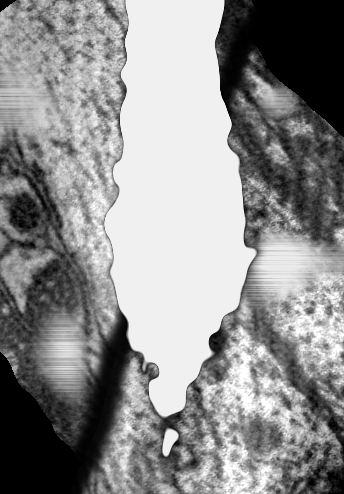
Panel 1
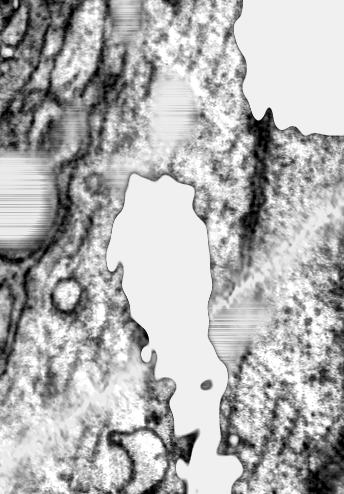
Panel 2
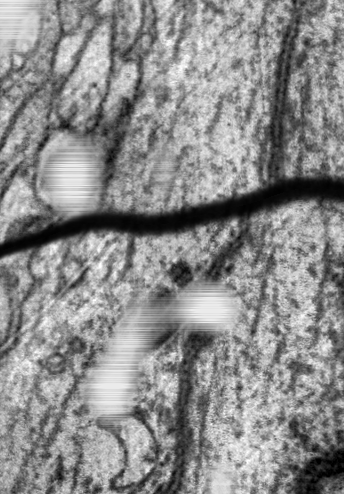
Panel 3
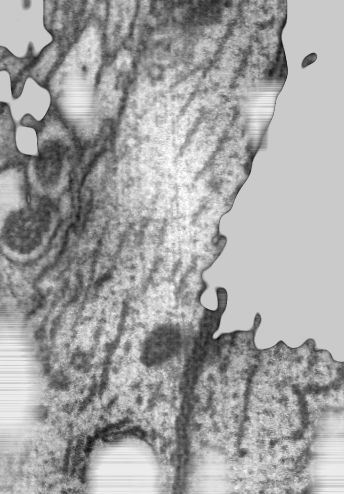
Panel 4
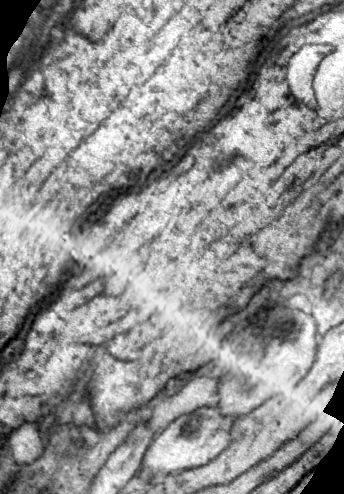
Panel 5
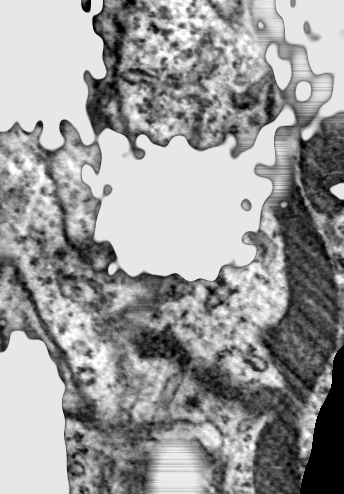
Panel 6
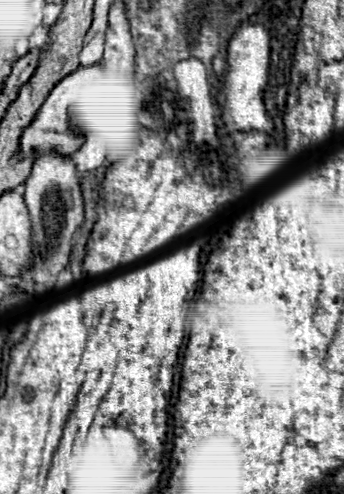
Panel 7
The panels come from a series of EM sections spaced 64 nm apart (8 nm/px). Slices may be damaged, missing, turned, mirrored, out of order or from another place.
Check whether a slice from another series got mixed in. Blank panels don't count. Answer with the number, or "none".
6

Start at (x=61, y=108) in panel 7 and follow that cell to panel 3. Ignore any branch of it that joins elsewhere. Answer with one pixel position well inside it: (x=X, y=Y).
(x=80, y=99)

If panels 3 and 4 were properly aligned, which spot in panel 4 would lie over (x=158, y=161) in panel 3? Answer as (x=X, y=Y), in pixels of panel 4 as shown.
(x=153, y=134)

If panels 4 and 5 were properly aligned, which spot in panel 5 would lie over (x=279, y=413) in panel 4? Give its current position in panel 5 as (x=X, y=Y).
(x=155, y=44)

